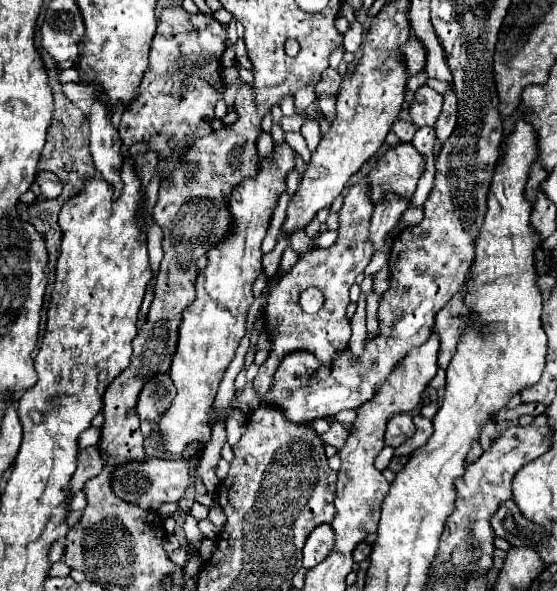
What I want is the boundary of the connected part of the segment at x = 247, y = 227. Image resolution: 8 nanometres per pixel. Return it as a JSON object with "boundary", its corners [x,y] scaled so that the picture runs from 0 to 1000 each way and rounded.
{"boundary":[[[517,244],[492,247],[492,264],[488,271],[470,271],[467,294],[460,301],[442,301],[431,315],[424,315],[424,321],[417,321],[413,362],[420,393],[409,406],[395,409],[395,416],[384,416],[370,430],[373,450],[355,464],[352,508],[330,525],[320,589],[302,626],[320,667],[284,714],[291,761],[309,772],[327,772],[345,748],[370,755],[381,738],[381,684],[391,650],[399,646],[402,629],[442,565],[445,521],[456,511],[452,477],[470,457],[467,413],[478,399],[496,338],[513,321],[510,301],[528,284],[528,261],[531,257]]]}

